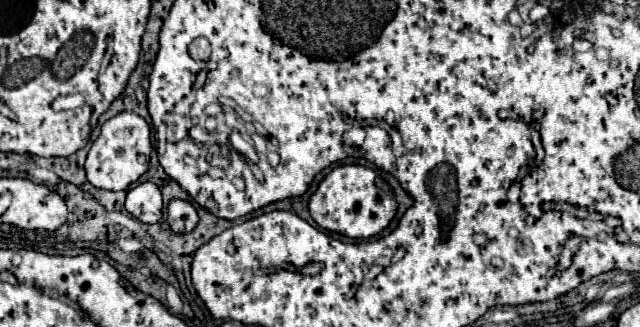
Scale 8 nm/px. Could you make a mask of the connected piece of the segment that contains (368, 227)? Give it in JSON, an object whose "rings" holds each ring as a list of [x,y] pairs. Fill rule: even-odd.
{"rings":[[[340,165],[332,169],[324,181],[318,185],[316,193],[310,197],[312,219],[334,233],[346,235],[350,239],[368,239],[382,233],[394,219],[398,203],[376,187],[376,173],[362,165]]]}

